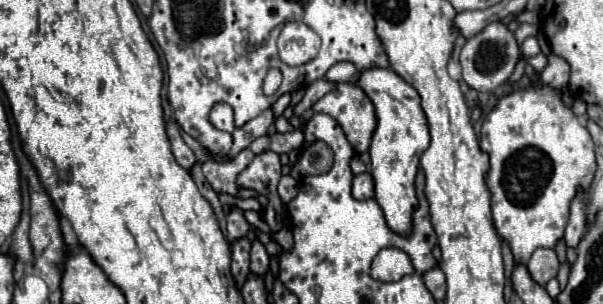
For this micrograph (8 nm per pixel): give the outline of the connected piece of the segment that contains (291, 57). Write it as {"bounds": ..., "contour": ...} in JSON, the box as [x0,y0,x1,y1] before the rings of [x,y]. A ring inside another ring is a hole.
{"bounds":[278,23,320,66],"contour":[[[286,23],[278,37],[278,54],[290,66],[303,65],[314,59],[320,49],[318,35],[304,23]]]}

